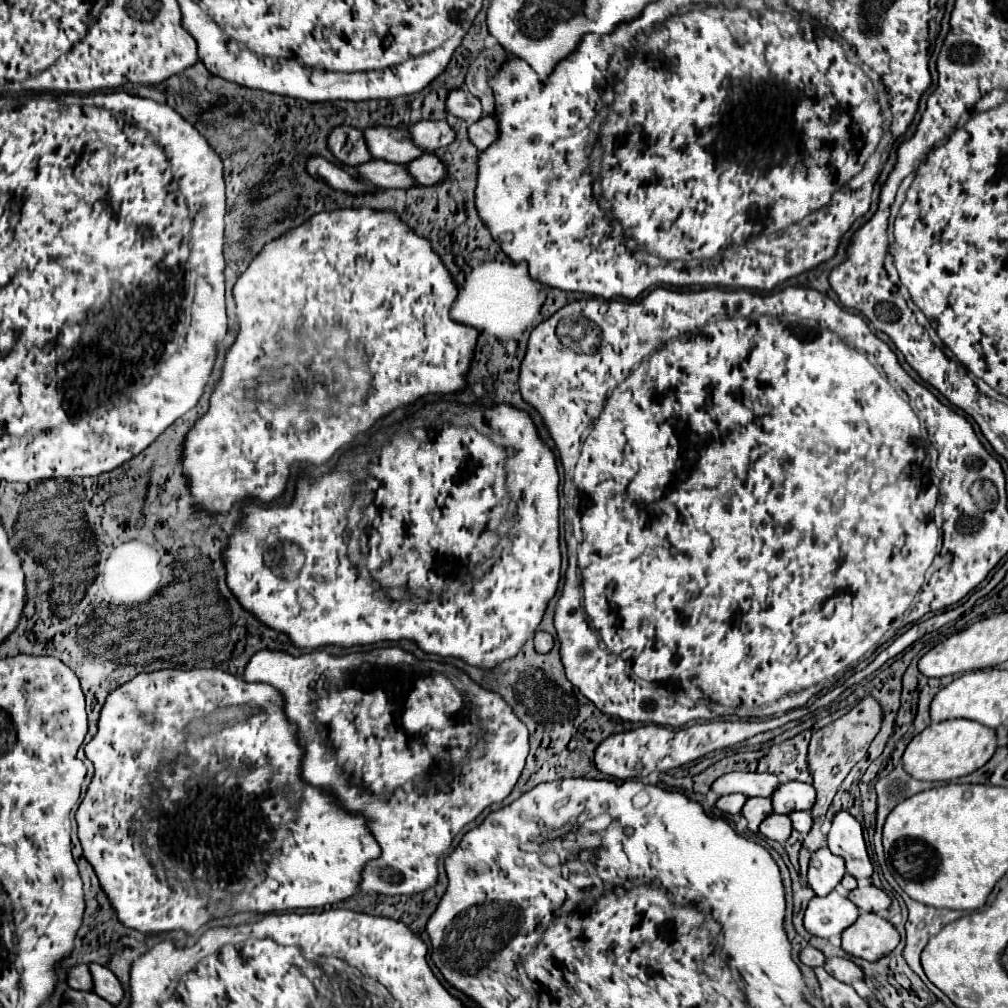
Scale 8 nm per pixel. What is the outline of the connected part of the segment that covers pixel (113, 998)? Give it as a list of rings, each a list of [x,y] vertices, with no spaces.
[[[89,964],[89,970],[91,970],[93,980],[95,980],[93,992],[99,994],[101,998],[105,998],[107,1002],[111,1002],[113,1006],[117,1006],[125,994],[119,978],[109,968],[105,968],[101,964]]]

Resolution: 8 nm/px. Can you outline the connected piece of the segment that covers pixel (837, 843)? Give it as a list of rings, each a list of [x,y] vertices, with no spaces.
[[[839,812],[833,818],[827,844],[833,854],[845,858],[849,874],[856,879],[871,877],[873,864],[867,854],[861,824],[849,812]]]

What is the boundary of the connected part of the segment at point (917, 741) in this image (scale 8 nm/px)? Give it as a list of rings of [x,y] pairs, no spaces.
[[[945,720],[927,726],[907,744],[907,750],[903,754],[903,766],[917,780],[949,782],[985,766],[995,754],[995,750],[997,732],[993,728],[985,728],[983,724],[971,720]]]

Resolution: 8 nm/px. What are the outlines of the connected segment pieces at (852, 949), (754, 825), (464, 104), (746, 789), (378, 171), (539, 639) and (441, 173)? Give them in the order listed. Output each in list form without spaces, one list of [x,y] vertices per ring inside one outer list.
[[[863,914],[843,932],[843,950],[851,956],[875,962],[891,954],[899,944],[899,932],[881,916]]]
[[[749,798],[747,804],[743,806],[741,814],[749,820],[749,830],[751,832],[759,832],[761,820],[765,820],[765,816],[773,814],[771,798]]]
[[[459,88],[459,90],[453,90],[449,94],[449,98],[447,98],[447,112],[453,114],[453,116],[463,118],[467,124],[477,122],[483,116],[479,98],[473,96],[467,88]]]
[[[729,772],[715,780],[713,790],[717,794],[741,792],[745,796],[773,796],[777,784],[781,782],[775,774],[753,774],[753,772]]]
[[[373,160],[367,164],[357,166],[357,172],[361,178],[369,184],[375,184],[377,188],[415,188],[419,186],[409,172],[405,172],[403,166],[391,164],[385,160]]]
[[[537,632],[535,634],[535,650],[541,652],[541,654],[549,654],[549,650],[553,650],[553,636],[547,634],[547,632]]]
[[[425,154],[413,160],[411,164],[407,164],[407,170],[421,186],[441,184],[441,180],[445,178],[445,164],[441,164],[441,160],[435,154]]]

